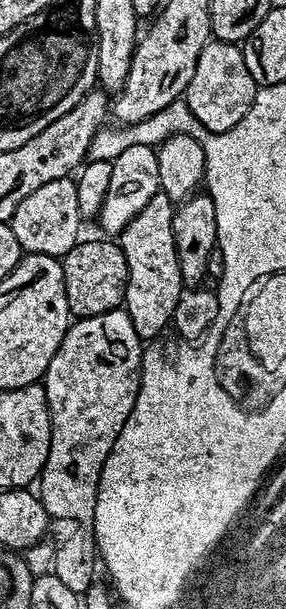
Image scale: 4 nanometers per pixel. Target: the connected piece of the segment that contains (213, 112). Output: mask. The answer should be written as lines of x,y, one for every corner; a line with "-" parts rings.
211,39
210,43
204,46
204,50
200,50
196,74
192,74
192,82
188,82
184,99
196,118
208,130
223,132
236,126
236,122
240,122
240,118
248,114
259,87
254,76
248,74
245,51
237,44

